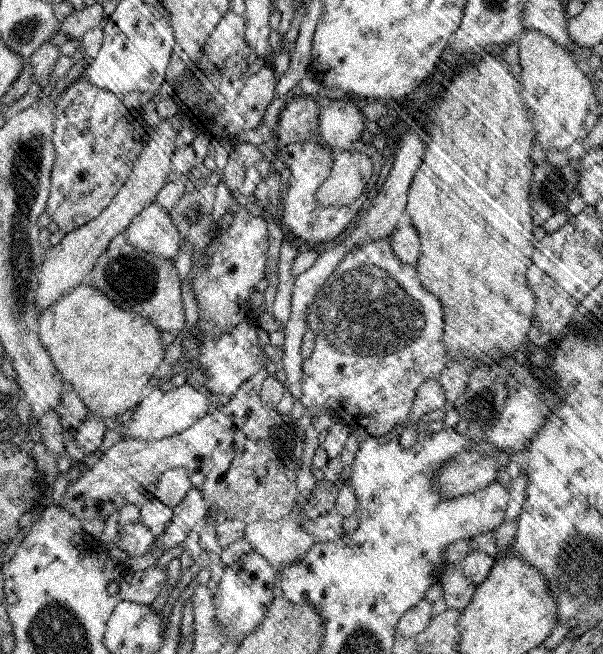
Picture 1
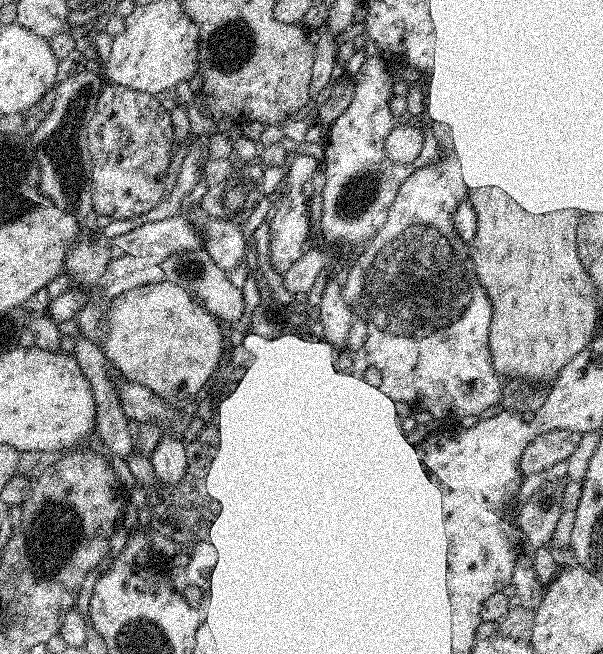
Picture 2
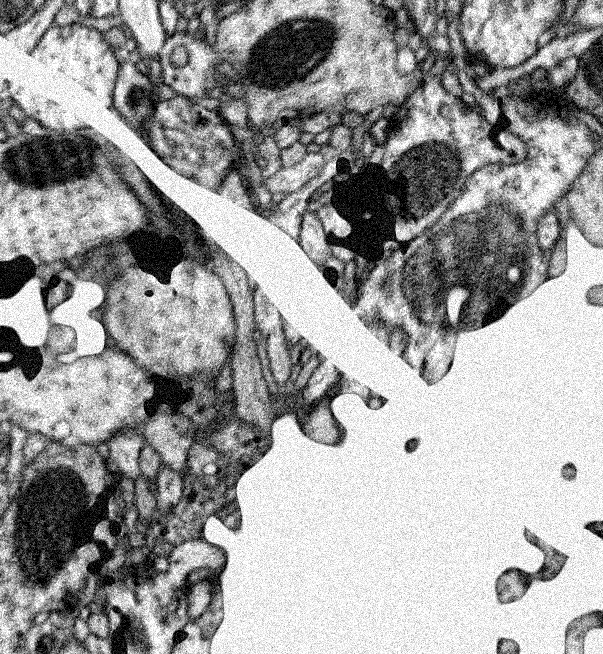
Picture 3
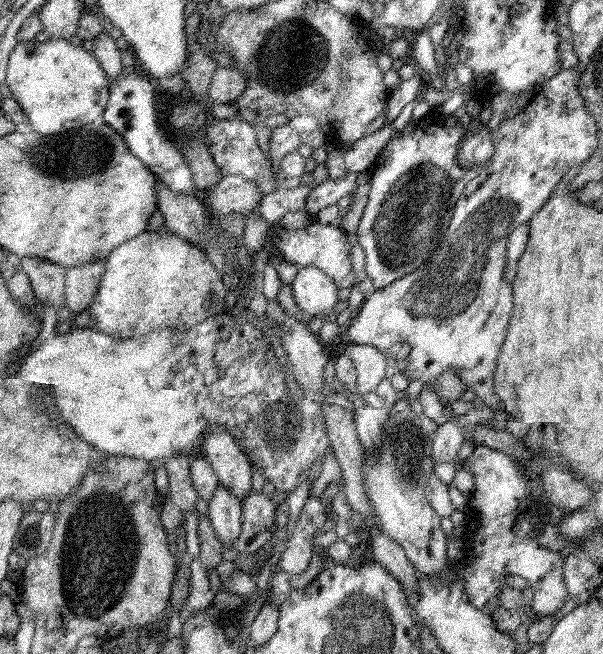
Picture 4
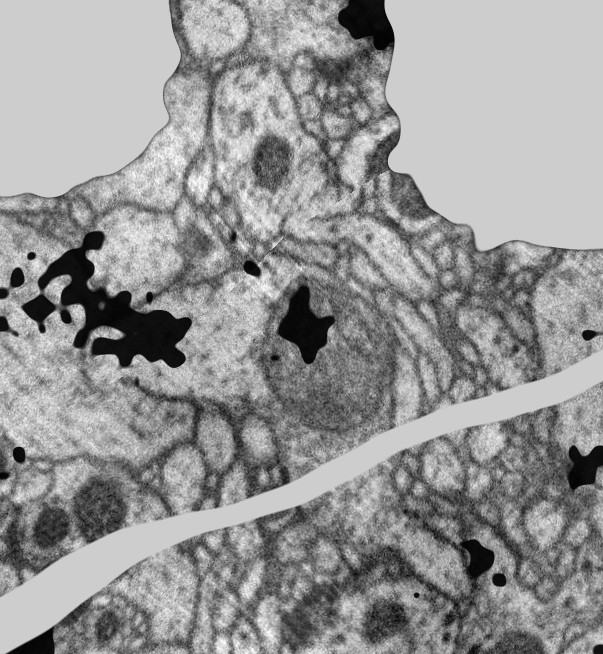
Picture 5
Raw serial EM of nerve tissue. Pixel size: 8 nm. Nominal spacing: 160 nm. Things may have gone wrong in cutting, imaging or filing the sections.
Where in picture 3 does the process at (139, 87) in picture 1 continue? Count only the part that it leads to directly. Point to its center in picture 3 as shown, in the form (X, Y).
(194, 81)

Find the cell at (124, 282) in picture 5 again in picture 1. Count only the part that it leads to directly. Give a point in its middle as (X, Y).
(109, 355)

